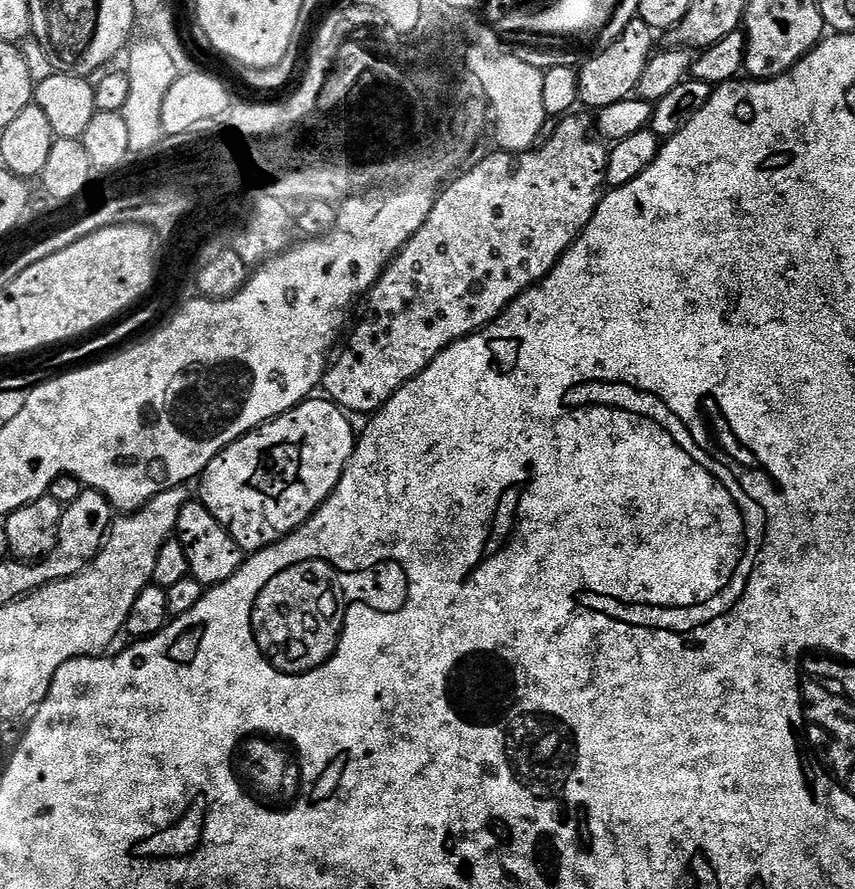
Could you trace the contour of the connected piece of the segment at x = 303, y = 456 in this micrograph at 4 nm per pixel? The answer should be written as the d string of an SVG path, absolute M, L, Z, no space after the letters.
M309 398L269 424L247 432L226 446L226 450L219 452L199 477L199 503L204 504L214 518L218 518L230 538L234 538L234 542L238 542L246 554L261 552L303 526L336 489L350 462L352 451L356 449L358 437L352 432L349 413L327 398L316 399Z

